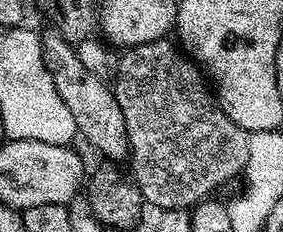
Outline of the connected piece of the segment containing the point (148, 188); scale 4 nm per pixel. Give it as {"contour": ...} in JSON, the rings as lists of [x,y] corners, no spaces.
{"contour":[[[162,40],[128,47],[122,53],[124,55],[117,66],[117,80],[113,83],[129,140],[131,176],[140,188],[142,201],[150,207],[158,206],[161,212],[192,208],[217,192],[213,190],[219,189],[224,182],[231,181],[236,174],[238,177],[247,164],[247,140],[250,135],[248,130],[239,128],[235,120],[222,112],[202,71],[174,46],[169,40]]]}

